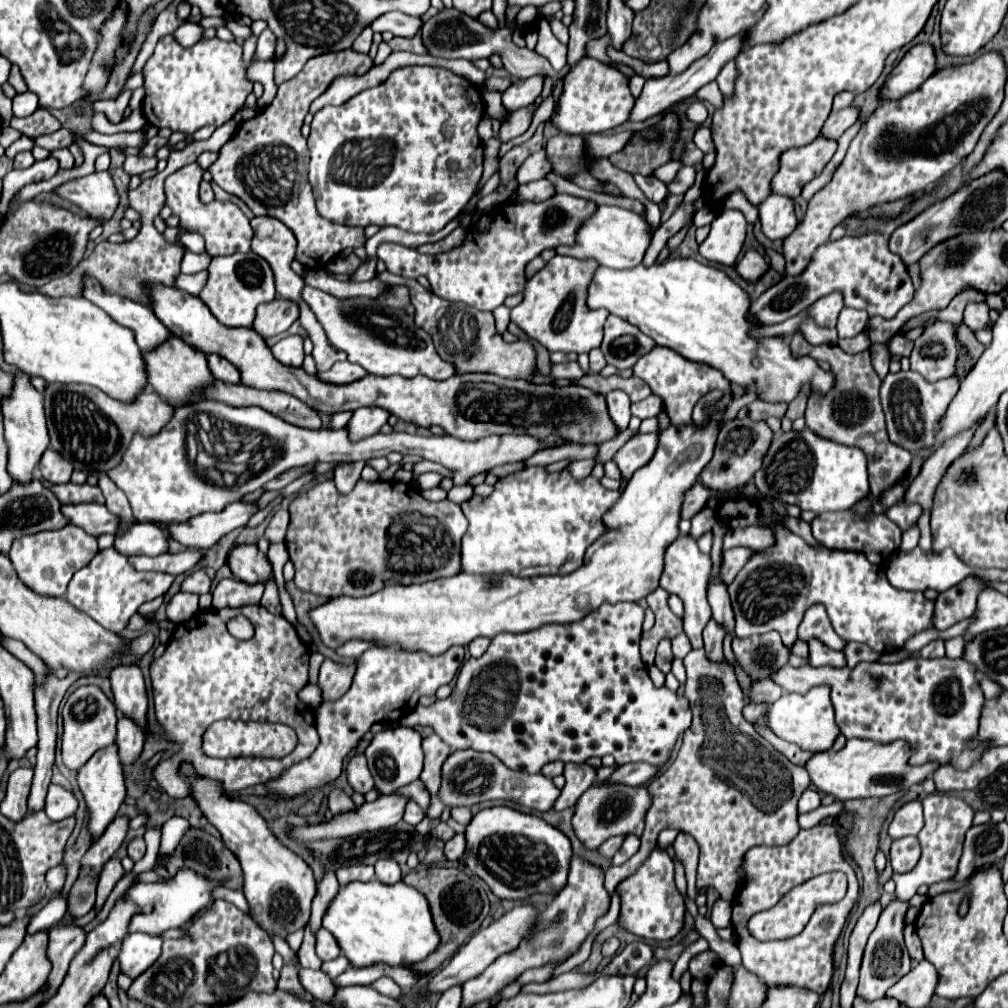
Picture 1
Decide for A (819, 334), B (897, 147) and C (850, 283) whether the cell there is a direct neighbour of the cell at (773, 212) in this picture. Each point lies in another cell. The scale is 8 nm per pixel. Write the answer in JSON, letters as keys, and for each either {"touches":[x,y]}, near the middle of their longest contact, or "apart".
{"A":"apart","B":{"touches":[791,232]},"C":"apart"}

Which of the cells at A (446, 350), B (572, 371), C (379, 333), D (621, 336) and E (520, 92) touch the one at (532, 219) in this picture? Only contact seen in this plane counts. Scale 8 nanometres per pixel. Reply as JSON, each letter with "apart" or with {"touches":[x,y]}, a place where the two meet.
{"A":{"touches":[459,302]},"B":"apart","C":"apart","D":"apart","E":"apart"}

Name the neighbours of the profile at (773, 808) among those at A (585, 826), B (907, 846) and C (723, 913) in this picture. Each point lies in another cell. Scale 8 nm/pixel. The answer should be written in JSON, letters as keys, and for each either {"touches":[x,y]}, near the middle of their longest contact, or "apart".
{"A":{"touches":[648,796]},"B":"apart","C":{"touches":[727,900]}}

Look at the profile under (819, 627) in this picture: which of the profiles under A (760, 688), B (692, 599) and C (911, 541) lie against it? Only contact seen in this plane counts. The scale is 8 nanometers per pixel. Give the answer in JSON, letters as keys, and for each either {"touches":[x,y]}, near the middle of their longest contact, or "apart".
{"A":"apart","B":"apart","C":"apart"}

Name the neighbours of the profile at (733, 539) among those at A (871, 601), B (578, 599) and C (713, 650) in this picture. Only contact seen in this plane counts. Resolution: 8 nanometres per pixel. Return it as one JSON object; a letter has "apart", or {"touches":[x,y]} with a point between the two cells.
{"A":{"touches":[773,544]},"B":"apart","C":"apart"}

